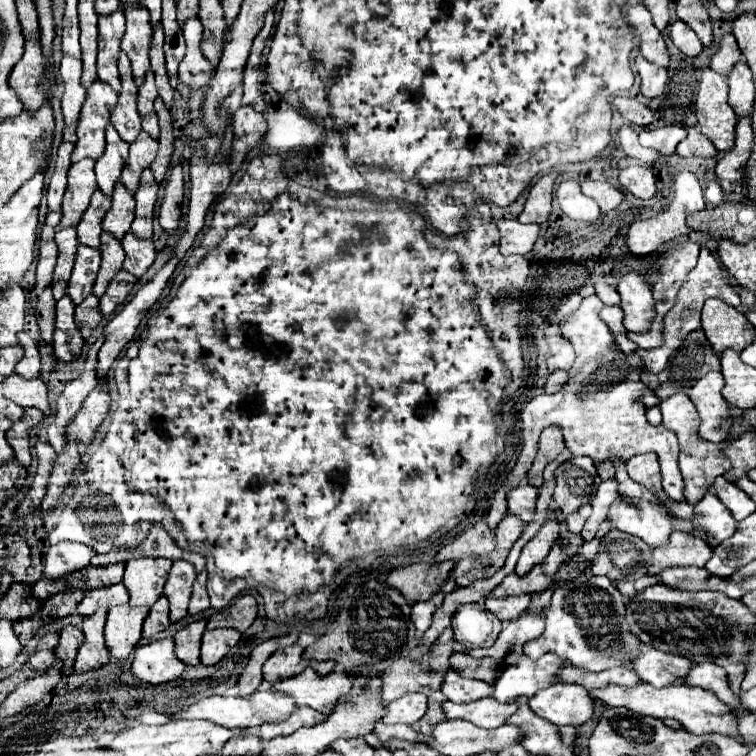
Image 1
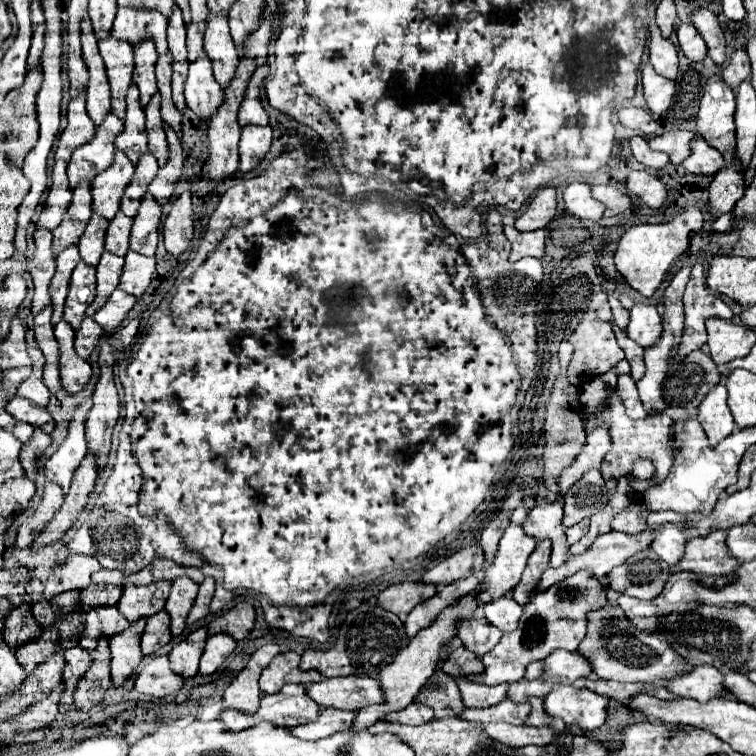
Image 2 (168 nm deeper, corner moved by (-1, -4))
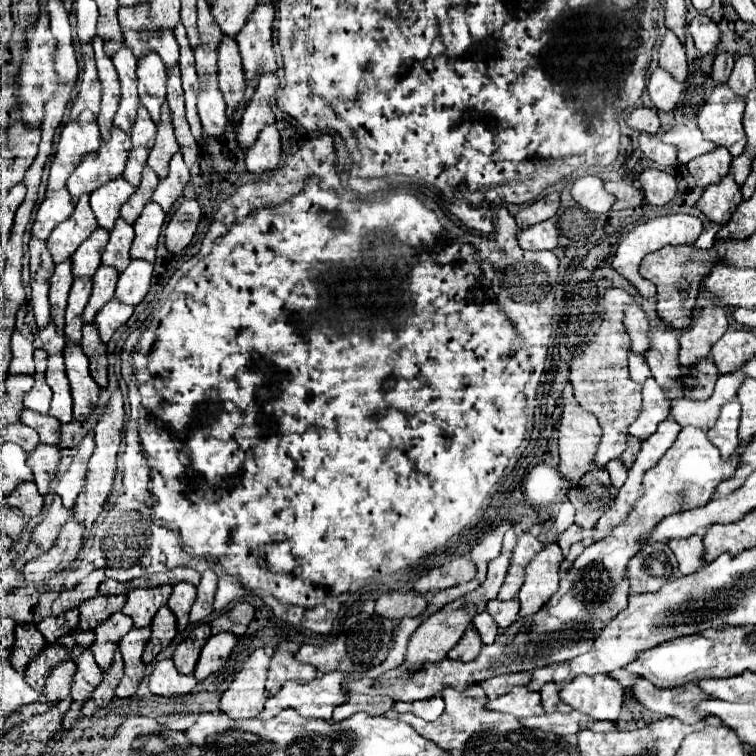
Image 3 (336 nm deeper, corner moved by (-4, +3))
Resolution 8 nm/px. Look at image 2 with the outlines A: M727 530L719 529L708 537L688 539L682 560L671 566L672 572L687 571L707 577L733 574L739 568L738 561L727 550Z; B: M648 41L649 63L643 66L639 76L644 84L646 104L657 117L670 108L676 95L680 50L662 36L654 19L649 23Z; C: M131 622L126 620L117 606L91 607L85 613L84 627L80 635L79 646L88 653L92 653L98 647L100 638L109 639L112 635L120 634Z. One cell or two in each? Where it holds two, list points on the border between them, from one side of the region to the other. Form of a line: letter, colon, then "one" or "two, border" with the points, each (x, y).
A: one
B: two, border (649, 63), (658, 73), (674, 80)
C: one

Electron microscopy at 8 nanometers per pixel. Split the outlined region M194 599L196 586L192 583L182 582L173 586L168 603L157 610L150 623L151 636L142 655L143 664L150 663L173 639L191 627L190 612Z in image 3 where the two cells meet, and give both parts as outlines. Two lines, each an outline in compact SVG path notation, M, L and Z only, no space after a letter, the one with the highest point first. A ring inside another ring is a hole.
M182 582L173 586L166 605L175 614L179 634L191 627L190 612L194 599L196 599L196 586L192 583Z
M166 604L157 610L150 623L151 636L142 655L143 664L150 663L156 655L179 636L176 617Z

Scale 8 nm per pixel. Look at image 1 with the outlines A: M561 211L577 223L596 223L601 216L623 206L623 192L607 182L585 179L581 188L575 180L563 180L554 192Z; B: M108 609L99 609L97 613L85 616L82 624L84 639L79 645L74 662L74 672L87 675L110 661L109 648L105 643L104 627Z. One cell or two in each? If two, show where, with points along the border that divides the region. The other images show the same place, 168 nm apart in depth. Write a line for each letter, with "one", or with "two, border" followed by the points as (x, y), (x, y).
A: two, border (581, 188), (580, 190), (590, 197), (603, 213)
B: one

